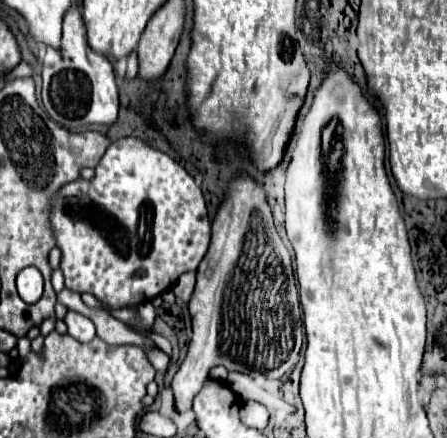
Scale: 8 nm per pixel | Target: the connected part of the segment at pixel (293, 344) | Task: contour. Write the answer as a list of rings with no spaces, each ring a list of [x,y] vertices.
[[[249,177],[233,181],[227,187],[227,199],[219,207],[213,221],[211,245],[197,269],[197,285],[189,301],[193,337],[187,357],[171,383],[179,413],[191,409],[193,397],[199,393],[203,381],[209,377],[209,369],[215,365],[223,365],[227,371],[245,373],[251,377],[261,377],[269,371],[275,371],[275,379],[293,369],[303,343],[303,321],[297,295],[299,291],[291,257],[273,227],[273,215],[265,201],[265,191]]]

